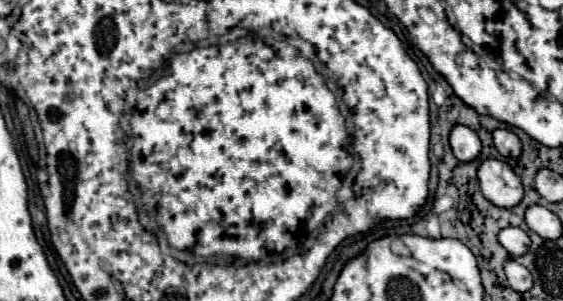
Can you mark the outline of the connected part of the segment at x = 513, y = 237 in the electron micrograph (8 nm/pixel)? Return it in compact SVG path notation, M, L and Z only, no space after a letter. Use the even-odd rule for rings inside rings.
M508 226L508 228L500 230L498 242L508 250L510 256L522 256L530 246L528 234L516 226Z

